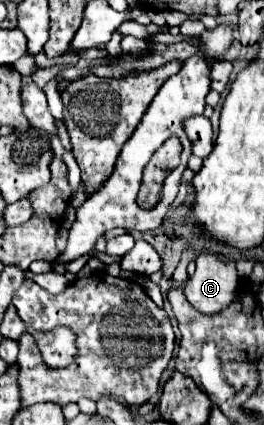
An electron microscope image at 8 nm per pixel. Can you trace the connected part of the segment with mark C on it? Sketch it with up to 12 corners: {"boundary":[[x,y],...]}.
{"boundary":[[197,257],[185,283],[187,301],[215,315],[235,299],[235,263]]}

